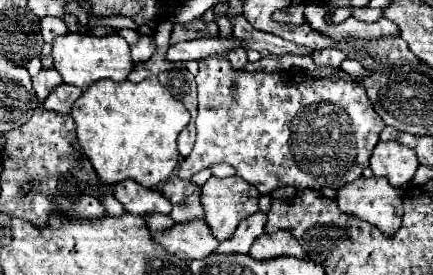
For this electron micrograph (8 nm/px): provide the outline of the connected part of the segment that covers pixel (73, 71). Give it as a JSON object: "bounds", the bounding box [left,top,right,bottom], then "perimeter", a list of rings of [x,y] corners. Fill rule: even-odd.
{"bounds":[53,32,133,90],"perimeter":[[[67,32],[63,36],[57,36],[53,42],[53,60],[55,70],[63,76],[65,84],[73,84],[81,90],[87,90],[93,82],[109,78],[115,82],[127,80],[133,60],[129,44],[119,34],[107,34],[107,36],[95,36],[95,34],[75,34]]]}

